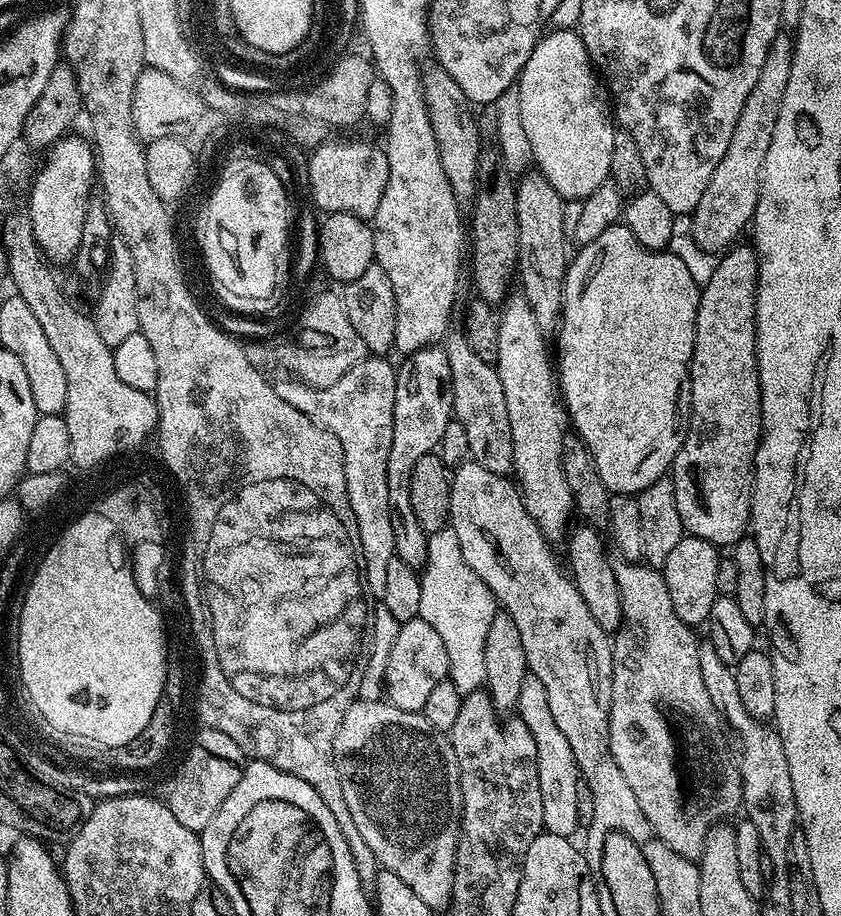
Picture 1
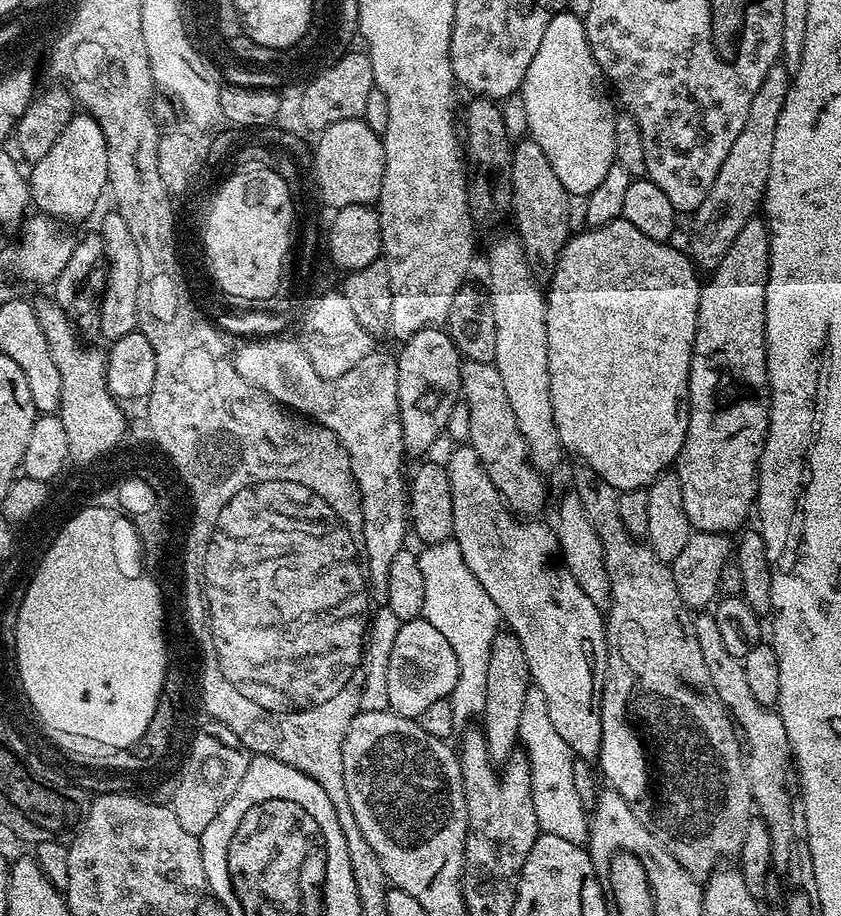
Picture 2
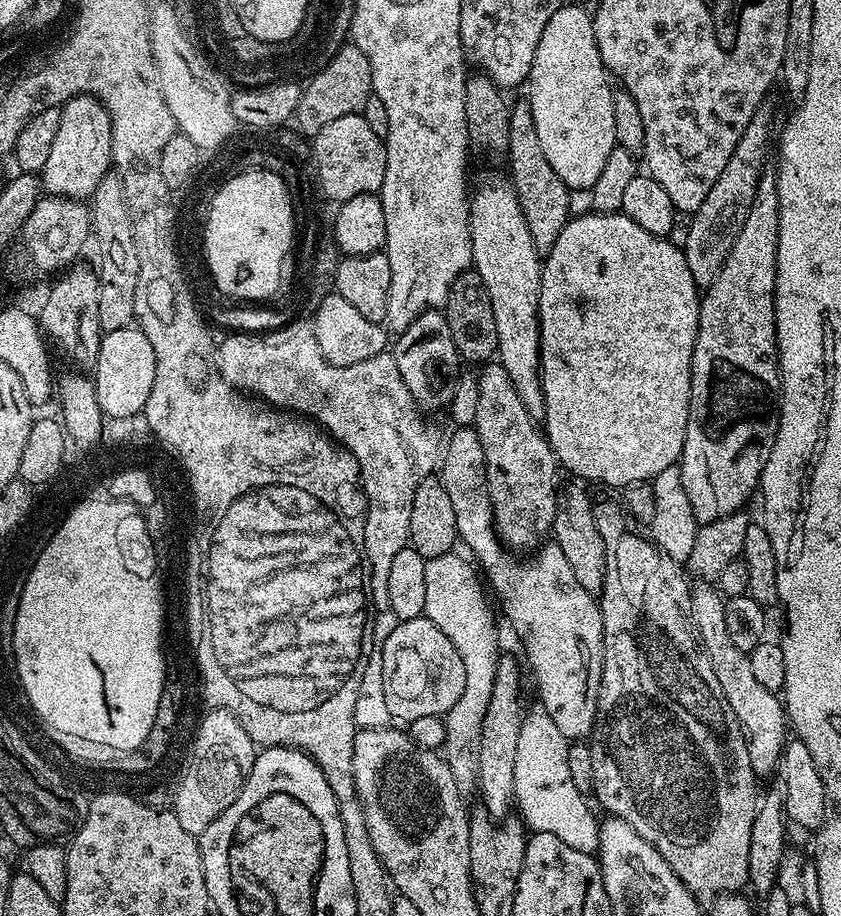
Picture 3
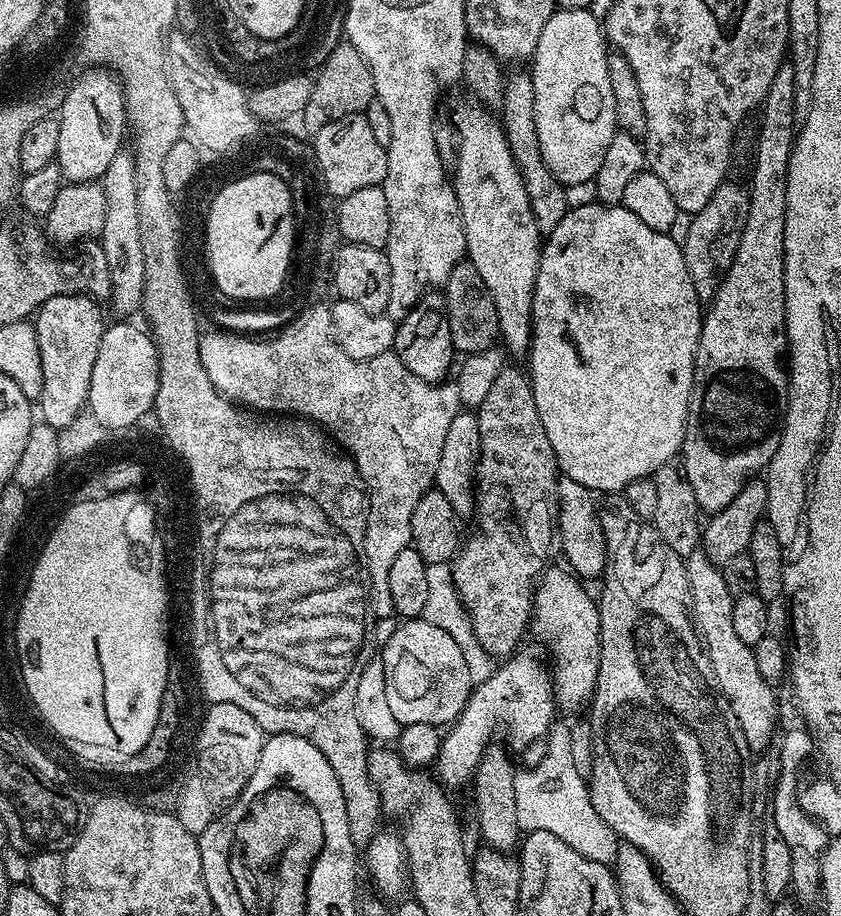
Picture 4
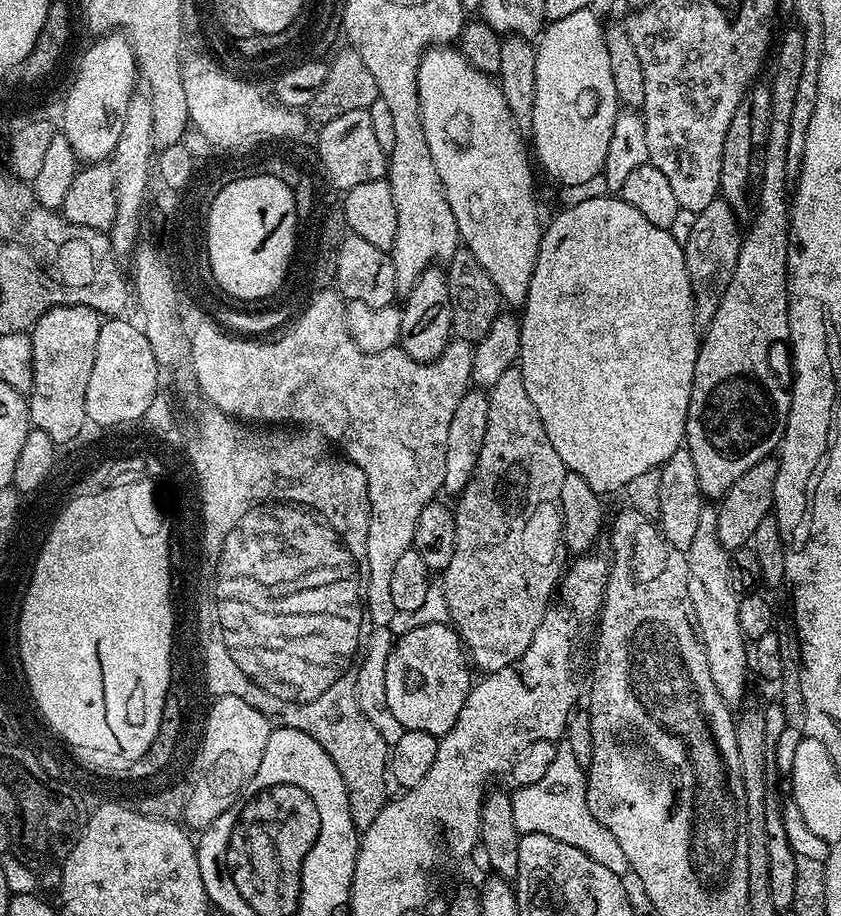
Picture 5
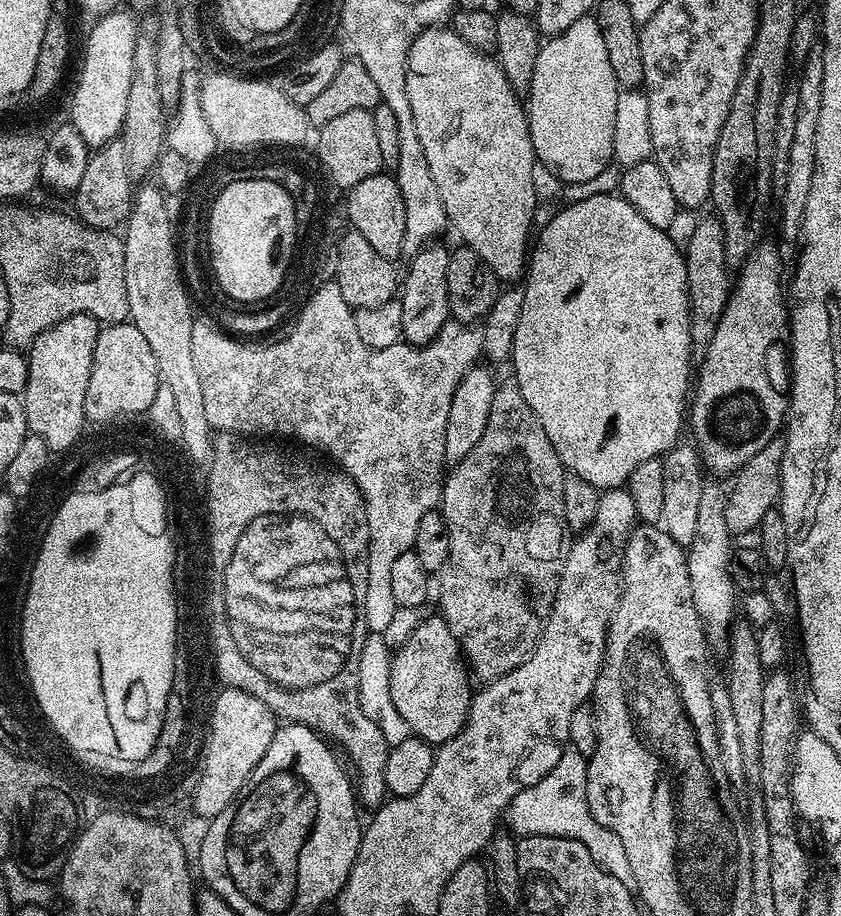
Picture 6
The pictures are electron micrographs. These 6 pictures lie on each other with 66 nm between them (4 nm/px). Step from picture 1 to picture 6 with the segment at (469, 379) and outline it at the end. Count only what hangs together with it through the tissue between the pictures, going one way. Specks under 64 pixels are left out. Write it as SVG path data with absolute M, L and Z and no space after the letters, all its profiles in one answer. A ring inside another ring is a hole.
M515 379L497 383L494 402L490 402L490 418L486 426L486 434L478 441L478 446L466 454L457 464L451 465L450 474L445 475L444 486L440 493L439 511L442 513L446 526L450 530L450 558L446 566L438 574L440 580L440 608L439 611L444 621L450 626L450 634L460 643L460 651L471 671L481 676L481 681L487 682L497 680L499 676L510 674L536 649L538 638L542 634L544 624L548 621L550 610L554 606L554 598L558 594L558 582L560 571L564 569L564 558L566 555L566 540L564 544L564 511L562 510L562 486L566 469L558 458L554 446L550 446L550 438L546 438L546 430L542 430L542 422L534 418L534 410L530 410L526 398L522 398L522 390L518 390Z

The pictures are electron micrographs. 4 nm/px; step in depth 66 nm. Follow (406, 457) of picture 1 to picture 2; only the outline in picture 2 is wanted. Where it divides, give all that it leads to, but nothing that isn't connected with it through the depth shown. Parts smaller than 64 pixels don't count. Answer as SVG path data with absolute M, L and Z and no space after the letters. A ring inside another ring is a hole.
M433 326L418 330L410 339L399 345L400 352L395 353L396 369L398 370L398 410L402 422L402 438L404 439L404 451L409 457L420 456L428 452L436 444L439 436L445 435L450 422L450 410L461 403L460 391L460 366L462 355L456 348L449 333L443 327Z

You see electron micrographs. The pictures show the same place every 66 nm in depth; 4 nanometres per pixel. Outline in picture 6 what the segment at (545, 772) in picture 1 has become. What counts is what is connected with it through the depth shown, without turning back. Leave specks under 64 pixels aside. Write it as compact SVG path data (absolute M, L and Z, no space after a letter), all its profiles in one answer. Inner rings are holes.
M571 746L565 747L565 752L556 760L556 765L545 774L541 780L533 782L529 788L521 787L516 796L506 809L507 827L517 837L526 836L565 836L571 840L582 842L586 850L590 850L590 858L606 870L622 886L635 889L636 883L630 874L630 861L626 858L626 849L618 834L614 830L606 830L606 826L599 824L590 814L586 802L586 774L588 773L588 761L578 750Z

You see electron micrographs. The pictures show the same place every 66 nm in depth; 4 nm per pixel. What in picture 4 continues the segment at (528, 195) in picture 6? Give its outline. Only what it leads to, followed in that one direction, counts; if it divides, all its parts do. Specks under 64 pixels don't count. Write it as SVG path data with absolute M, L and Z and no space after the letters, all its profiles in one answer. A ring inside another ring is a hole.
M479 103L460 104L453 114L456 136L460 145L456 148L456 169L450 172L452 188L462 210L462 222L466 230L466 260L473 264L486 284L494 300L499 324L499 339L509 353L523 357L532 346L532 299L534 282L538 278L538 262L542 247L542 233L530 210L530 198L526 198L526 186L522 174L514 162L514 154L506 140L504 126L489 109Z

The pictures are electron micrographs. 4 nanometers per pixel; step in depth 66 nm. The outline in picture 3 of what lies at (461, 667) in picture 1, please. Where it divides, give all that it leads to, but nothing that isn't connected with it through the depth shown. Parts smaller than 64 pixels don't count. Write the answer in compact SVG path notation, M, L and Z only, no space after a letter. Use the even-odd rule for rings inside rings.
M453 550L442 554L433 560L426 560L426 606L424 607L424 615L428 617L430 622L434 622L434 626L438 626L438 630L442 630L442 634L446 634L446 638L450 638L450 642L454 642L454 646L458 650L458 655L462 657L462 666L466 666L466 690L462 694L462 698L458 698L456 705L448 711L447 716L443 717L444 725L446 726L446 738L444 739L443 751L446 753L446 759L450 770L454 774L454 782L458 782L458 790L466 798L472 798L477 795L478 783L476 780L476 754L475 751L480 742L480 731L482 730L482 718L486 718L486 706L490 706L490 690L494 690L494 670L498 668L498 662L502 655L500 644L496 641L496 624L492 621L492 608L488 605L489 593L480 586L479 580L476 578L477 569L471 563L467 564L462 557L459 556L459 551Z

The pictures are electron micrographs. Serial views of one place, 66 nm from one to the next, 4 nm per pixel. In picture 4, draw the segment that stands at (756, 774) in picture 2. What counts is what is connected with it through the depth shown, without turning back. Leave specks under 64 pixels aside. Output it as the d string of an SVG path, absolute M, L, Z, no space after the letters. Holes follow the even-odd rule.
M702 550L691 552L685 559L686 578L690 586L690 615L702 641L702 647L714 670L714 678L720 693L734 710L738 726L753 753L760 752L777 735L776 691L777 689L758 674L751 644L742 642L734 630L734 597L726 586L723 571Z

